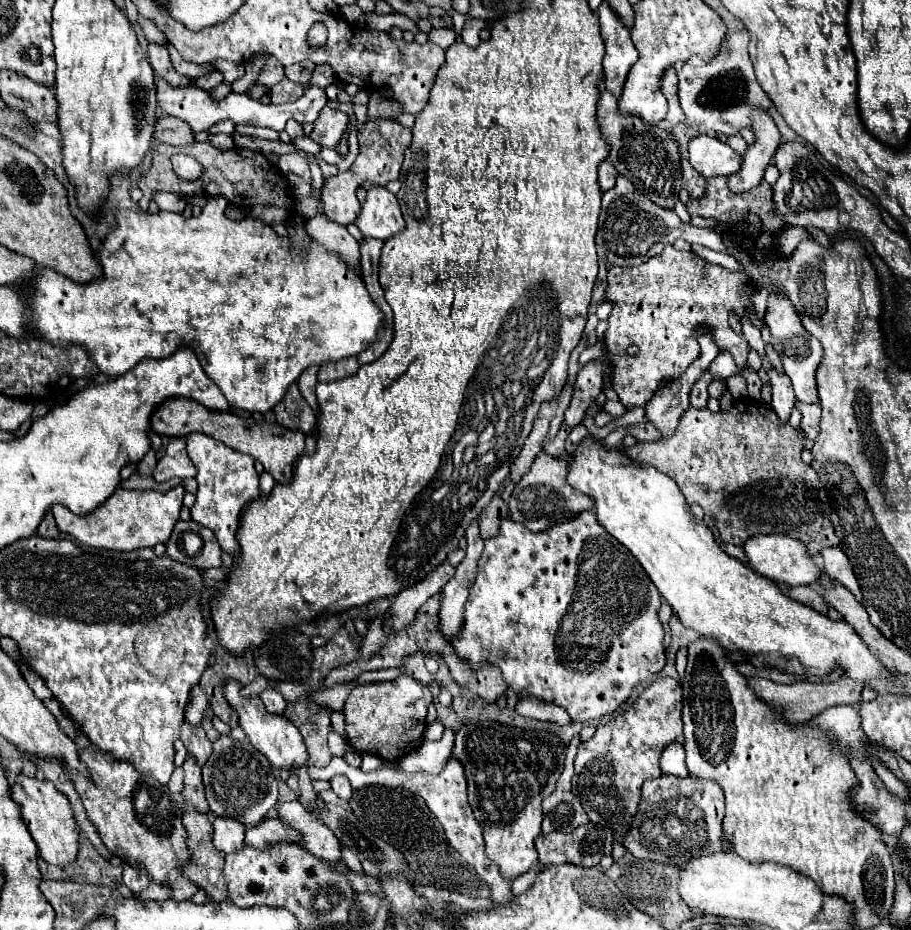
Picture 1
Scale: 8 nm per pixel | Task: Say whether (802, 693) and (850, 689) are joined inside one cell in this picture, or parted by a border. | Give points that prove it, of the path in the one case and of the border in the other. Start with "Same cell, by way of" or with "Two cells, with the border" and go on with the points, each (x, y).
Same cell, by way of (826, 688)

